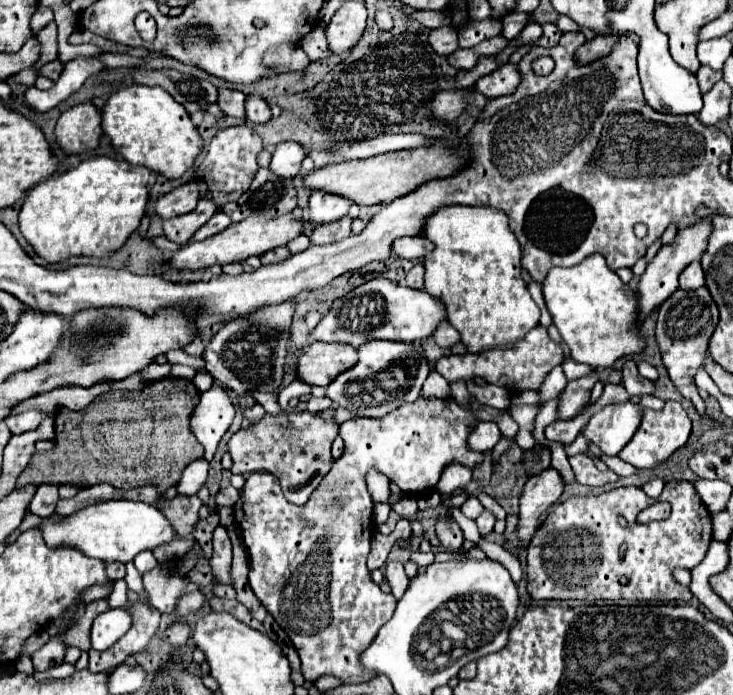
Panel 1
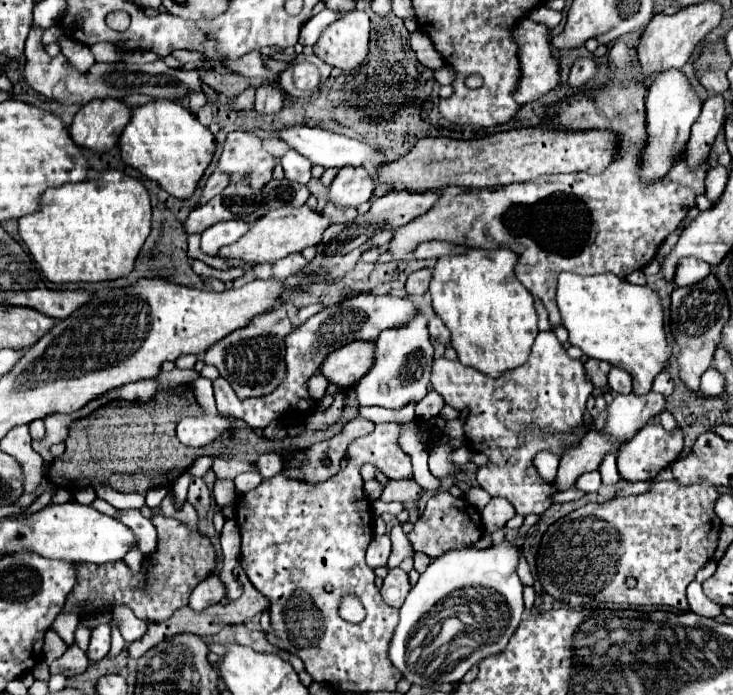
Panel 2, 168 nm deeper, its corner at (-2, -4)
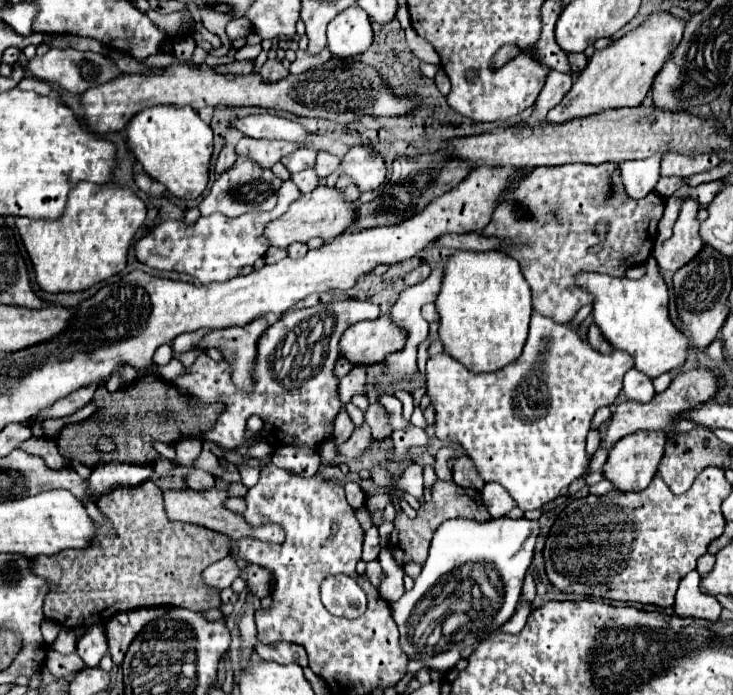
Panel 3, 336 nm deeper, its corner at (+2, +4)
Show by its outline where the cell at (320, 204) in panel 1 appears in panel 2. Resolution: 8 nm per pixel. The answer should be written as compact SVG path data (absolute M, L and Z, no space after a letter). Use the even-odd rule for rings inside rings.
M342 167L330 185L330 203L352 205L368 201L374 195L374 181L364 167Z

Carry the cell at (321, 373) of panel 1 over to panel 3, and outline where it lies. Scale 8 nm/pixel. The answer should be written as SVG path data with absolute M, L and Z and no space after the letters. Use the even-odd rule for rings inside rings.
M382 315L374 321L360 321L346 329L340 339L340 357L348 359L354 365L374 365L390 351L400 351L406 333L400 327L390 323L388 315Z

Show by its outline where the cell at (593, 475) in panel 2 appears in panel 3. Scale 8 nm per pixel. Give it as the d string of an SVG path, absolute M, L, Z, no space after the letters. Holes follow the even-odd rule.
M534 313L522 355L500 371L472 373L448 353L428 359L426 389L430 403L436 409L436 435L450 443L458 443L476 463L478 475L486 483L500 483L522 511L538 509L544 503L554 501L588 469L586 435L592 417L598 407L614 403L622 389L622 377L632 367L634 361L624 351L602 355L594 351L578 331Z

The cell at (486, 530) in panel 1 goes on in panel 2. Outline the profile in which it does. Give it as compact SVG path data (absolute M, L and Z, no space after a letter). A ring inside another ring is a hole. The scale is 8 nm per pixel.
M492 497L490 503L482 509L482 523L484 523L486 531L494 533L494 531L502 529L508 523L508 519L512 519L514 515L516 515L516 511L506 499Z

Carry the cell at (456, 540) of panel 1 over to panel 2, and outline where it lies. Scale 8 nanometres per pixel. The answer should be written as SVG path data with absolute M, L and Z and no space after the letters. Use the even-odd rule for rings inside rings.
M438 491L434 497L430 497L422 517L414 523L414 529L408 533L408 539L414 551L422 549L422 553L434 559L452 547L474 545L482 537L482 533L484 533L484 527L482 527L480 511L466 497L452 497L450 493Z

